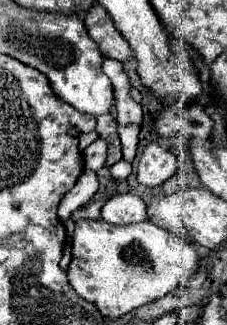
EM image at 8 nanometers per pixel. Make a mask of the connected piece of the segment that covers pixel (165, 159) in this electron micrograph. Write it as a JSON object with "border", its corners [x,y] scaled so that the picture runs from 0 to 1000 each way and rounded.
{"border":[[[665,437],[612,492],[604,511],[604,554],[630,572],[683,578],[709,572],[736,548],[753,548],[789,517],[789,498],[771,474],[736,455],[718,455],[700,437]]]}

